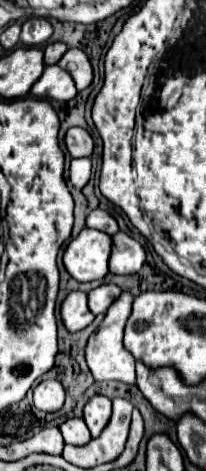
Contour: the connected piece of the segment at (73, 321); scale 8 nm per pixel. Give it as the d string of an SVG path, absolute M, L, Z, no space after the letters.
M82 291L70 293L64 299L62 307L60 307L60 317L62 317L64 327L70 333L82 331L86 325L90 325L94 321L94 315L92 315L92 311L86 305L86 293L82 293Z

